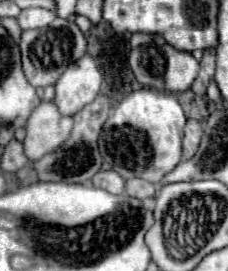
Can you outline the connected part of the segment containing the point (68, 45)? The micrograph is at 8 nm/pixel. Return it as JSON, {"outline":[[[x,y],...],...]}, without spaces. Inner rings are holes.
{"outline":[[[58,17],[44,29],[22,31],[18,45],[22,51],[24,75],[34,87],[54,85],[58,81],[58,77],[68,69],[68,65],[76,63],[86,53],[86,47],[88,47],[86,37],[78,29],[78,25],[74,21],[66,21],[66,19],[58,19]]]}

